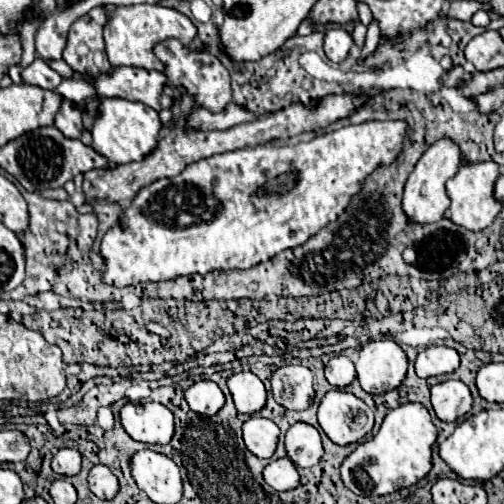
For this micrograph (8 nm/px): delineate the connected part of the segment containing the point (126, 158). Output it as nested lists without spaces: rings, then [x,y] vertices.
[[[102,99],[100,113],[94,119],[92,149],[98,151],[100,155],[106,155],[116,165],[142,161],[148,153],[156,149],[160,129],[162,129],[162,121],[158,117],[158,111],[154,111],[152,107],[126,99]]]

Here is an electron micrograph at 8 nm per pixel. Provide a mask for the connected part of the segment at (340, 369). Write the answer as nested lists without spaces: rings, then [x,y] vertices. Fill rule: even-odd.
[[[336,355],[326,363],[326,379],[330,385],[344,389],[354,381],[354,377],[356,377],[354,363],[344,355]]]

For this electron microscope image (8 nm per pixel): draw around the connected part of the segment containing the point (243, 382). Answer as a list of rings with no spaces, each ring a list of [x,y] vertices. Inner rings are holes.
[[[250,371],[234,373],[228,379],[228,387],[232,391],[236,409],[240,413],[254,415],[266,405],[266,387],[264,383]]]

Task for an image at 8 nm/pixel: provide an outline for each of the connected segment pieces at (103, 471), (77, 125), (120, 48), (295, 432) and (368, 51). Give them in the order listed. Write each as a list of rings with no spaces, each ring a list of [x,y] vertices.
[[[102,465],[92,467],[92,471],[88,475],[88,485],[90,485],[90,491],[98,499],[114,499],[118,493],[116,475],[108,467],[102,467]]]
[[[64,99],[62,107],[60,107],[60,113],[56,115],[56,123],[54,125],[64,133],[64,137],[80,139],[82,129],[84,129],[82,127],[82,113],[72,107],[72,101]]]
[[[128,5],[128,7],[116,7],[108,15],[108,27],[110,33],[104,33],[106,41],[106,53],[112,65],[122,67],[142,67],[142,69],[154,69],[164,71],[164,65],[154,55],[154,45],[166,39],[178,39],[184,47],[188,47],[196,37],[196,25],[182,15],[176,9],[168,9],[162,5]]]
[[[296,423],[286,433],[286,451],[288,457],[298,467],[312,467],[324,455],[322,439],[316,427],[308,423]]]
[[[374,21],[374,23],[370,23],[370,25],[368,25],[366,43],[364,43],[364,47],[362,47],[360,55],[358,55],[358,61],[362,63],[368,55],[374,55],[374,51],[378,49],[378,45],[380,45],[380,31],[378,31],[378,25],[376,25],[376,21]]]

